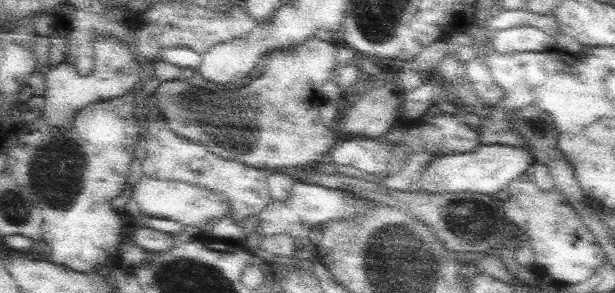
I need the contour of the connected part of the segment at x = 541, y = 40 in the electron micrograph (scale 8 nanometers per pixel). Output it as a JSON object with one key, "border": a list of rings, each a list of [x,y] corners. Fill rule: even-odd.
{"border":[[[520,26],[496,31],[496,36],[492,38],[490,45],[498,54],[540,52],[557,49],[557,39],[558,37],[552,37],[539,28]]]}

